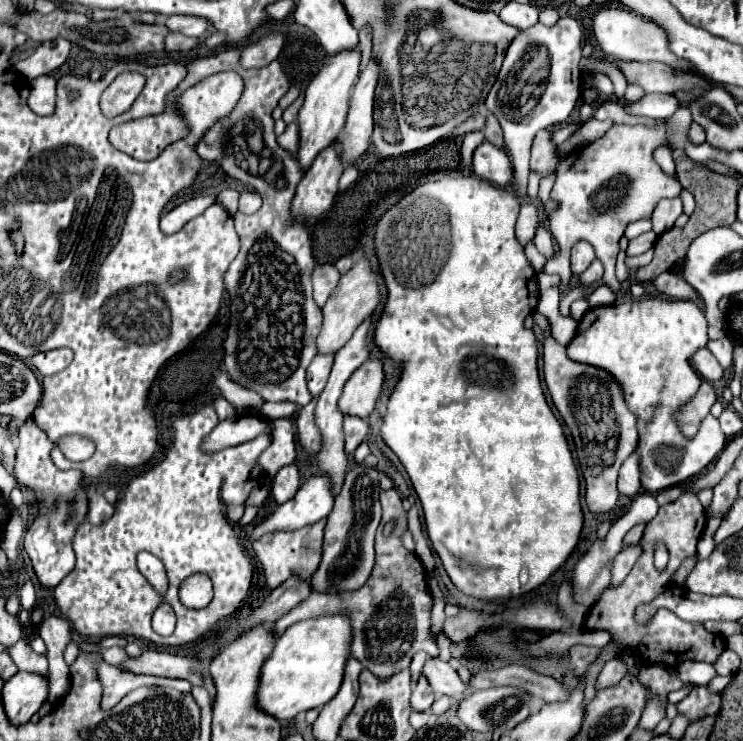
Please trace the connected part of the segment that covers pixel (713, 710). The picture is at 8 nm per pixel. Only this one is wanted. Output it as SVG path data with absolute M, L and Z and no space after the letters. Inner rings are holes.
M693 686L693 690L689 692L687 698L683 698L677 704L677 710L683 712L691 722L703 718L703 716L711 716L717 714L721 708L721 700L723 694L721 692L711 692L709 686Z

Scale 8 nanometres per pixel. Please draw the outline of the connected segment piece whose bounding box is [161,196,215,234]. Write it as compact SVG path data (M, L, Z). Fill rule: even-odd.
M197 196L197 198L191 198L183 204L179 204L177 208L173 208L171 212L167 212L163 218L161 218L161 230L165 234L175 234L179 232L191 218L203 214L211 204L215 202L213 196Z

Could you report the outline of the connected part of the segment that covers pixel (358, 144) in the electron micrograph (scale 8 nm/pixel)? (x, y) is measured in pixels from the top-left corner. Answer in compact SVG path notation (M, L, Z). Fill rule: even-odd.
M369 60L367 68L361 72L359 82L353 88L353 96L349 102L349 116L345 124L345 136L341 138L343 146L343 162L351 164L357 160L367 148L373 132L373 98L379 82L381 64L377 60Z

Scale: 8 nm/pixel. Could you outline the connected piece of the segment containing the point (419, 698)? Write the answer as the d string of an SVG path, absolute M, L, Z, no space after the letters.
M421 676L413 690L411 706L413 706L413 710L423 712L423 710L429 710L433 702L435 702L435 692L433 692L433 688L429 688L429 682L425 680L425 676Z

